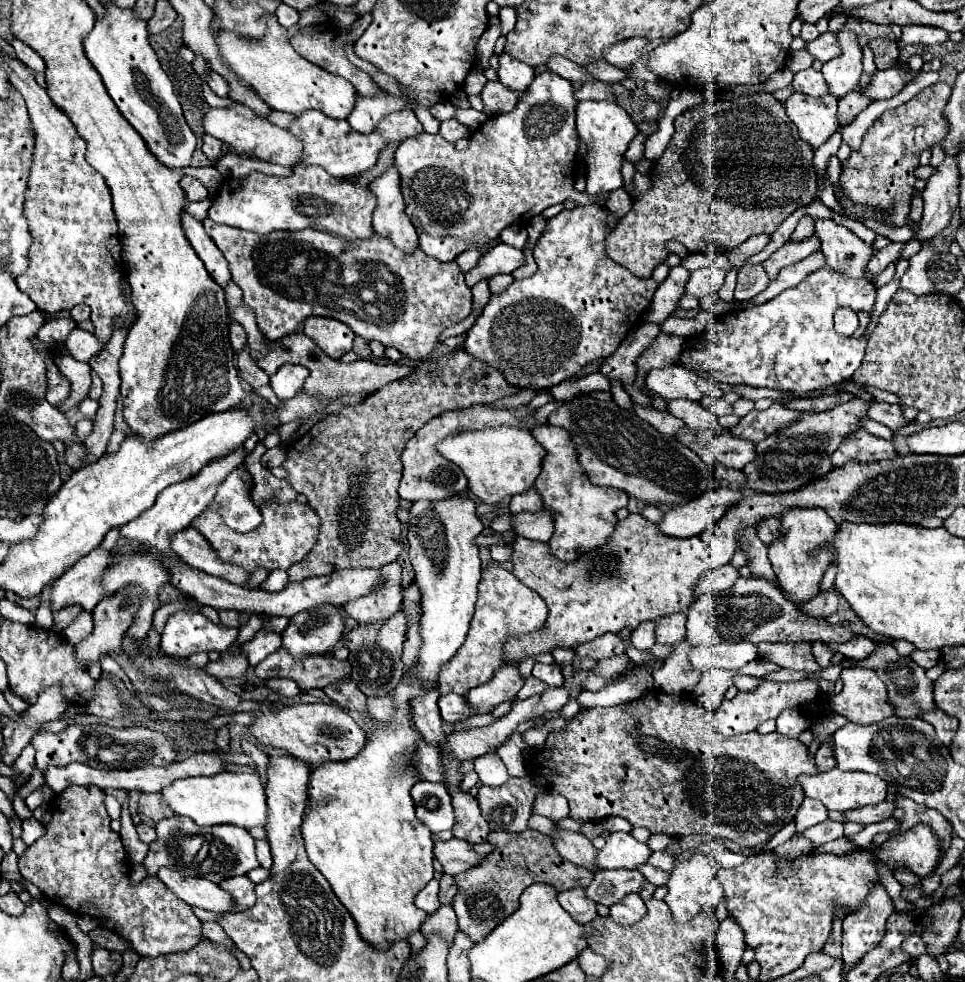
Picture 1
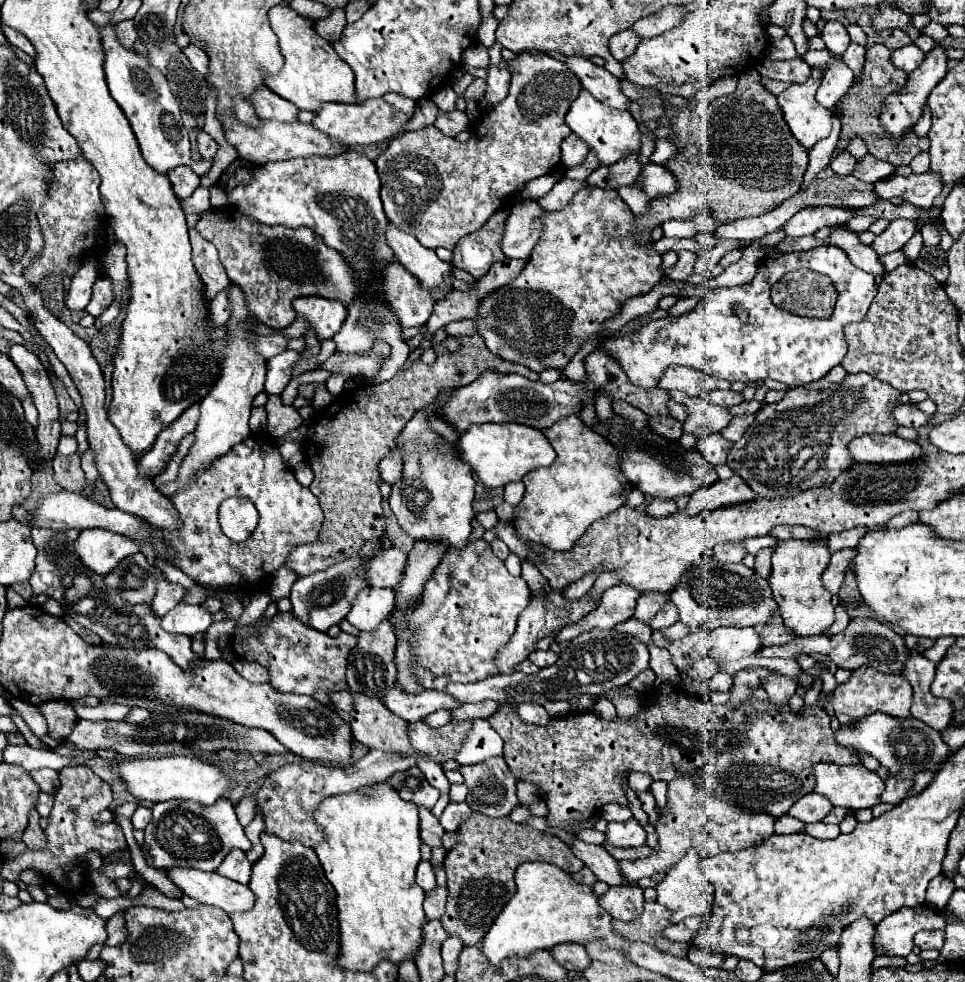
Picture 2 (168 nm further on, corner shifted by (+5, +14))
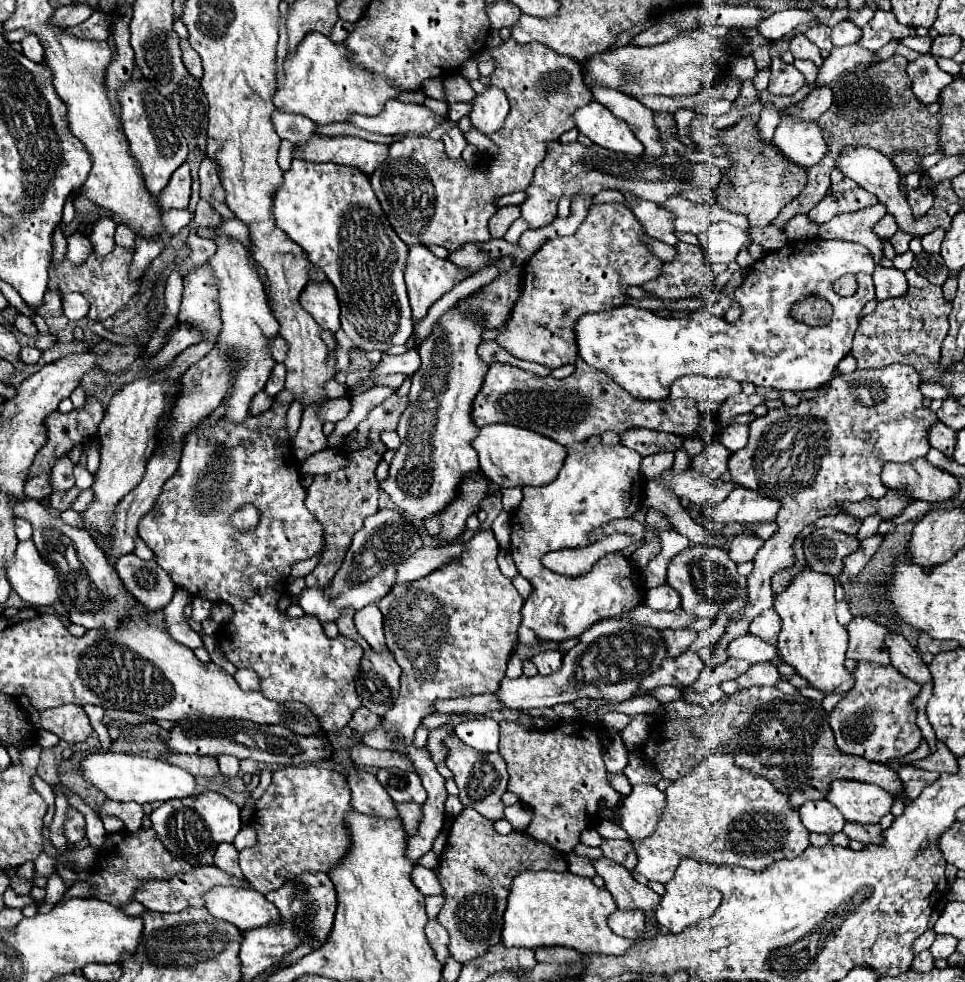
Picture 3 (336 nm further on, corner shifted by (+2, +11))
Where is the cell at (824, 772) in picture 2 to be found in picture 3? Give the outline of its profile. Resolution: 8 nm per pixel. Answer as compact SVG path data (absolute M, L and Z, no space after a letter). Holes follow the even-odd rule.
M834 781L828 801L848 819L860 825L880 823L890 813L894 797L878 785L860 781Z

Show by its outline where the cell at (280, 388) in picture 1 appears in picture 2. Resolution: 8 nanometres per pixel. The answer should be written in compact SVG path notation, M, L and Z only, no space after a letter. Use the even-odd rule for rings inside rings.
M285 350L275 358L267 360L267 378L265 378L265 392L267 394L281 394L293 376L293 368L299 360L297 350Z

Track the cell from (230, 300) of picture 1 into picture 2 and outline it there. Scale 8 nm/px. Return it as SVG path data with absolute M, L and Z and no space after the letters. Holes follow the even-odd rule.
M225 288L209 304L209 312L211 312L211 318L213 318L215 326L225 326L229 322L229 318L231 318L229 294L231 294L231 288Z

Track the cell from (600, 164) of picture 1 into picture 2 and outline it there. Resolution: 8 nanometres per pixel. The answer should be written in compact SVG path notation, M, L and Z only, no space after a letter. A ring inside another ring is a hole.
M581 90L579 98L571 104L567 116L565 116L567 126L587 144L589 150L595 152L599 164L611 166L619 158L623 158L627 152L635 152L641 146L641 134L635 118L627 110L615 110L603 102L599 102L591 92Z

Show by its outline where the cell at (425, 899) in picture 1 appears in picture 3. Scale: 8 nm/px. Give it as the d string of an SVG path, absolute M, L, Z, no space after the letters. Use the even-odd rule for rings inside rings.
M416 865L412 869L412 873L410 873L410 879L416 885L416 889L422 891L426 897L428 895L442 895L442 885L436 879L436 873L432 869L422 867L422 865Z

